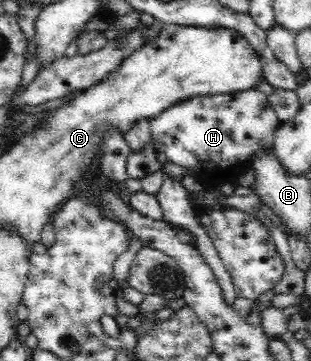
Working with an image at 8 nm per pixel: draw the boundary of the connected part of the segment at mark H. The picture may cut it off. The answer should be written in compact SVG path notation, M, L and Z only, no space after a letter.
M253 89L215 96L185 97L152 116L150 133L156 150L165 161L189 169L189 176L197 176L201 184L215 188L225 182L235 183L237 177L248 169L249 158L255 150L263 146L273 147L274 132L278 126L277 117L268 106L267 96Z

